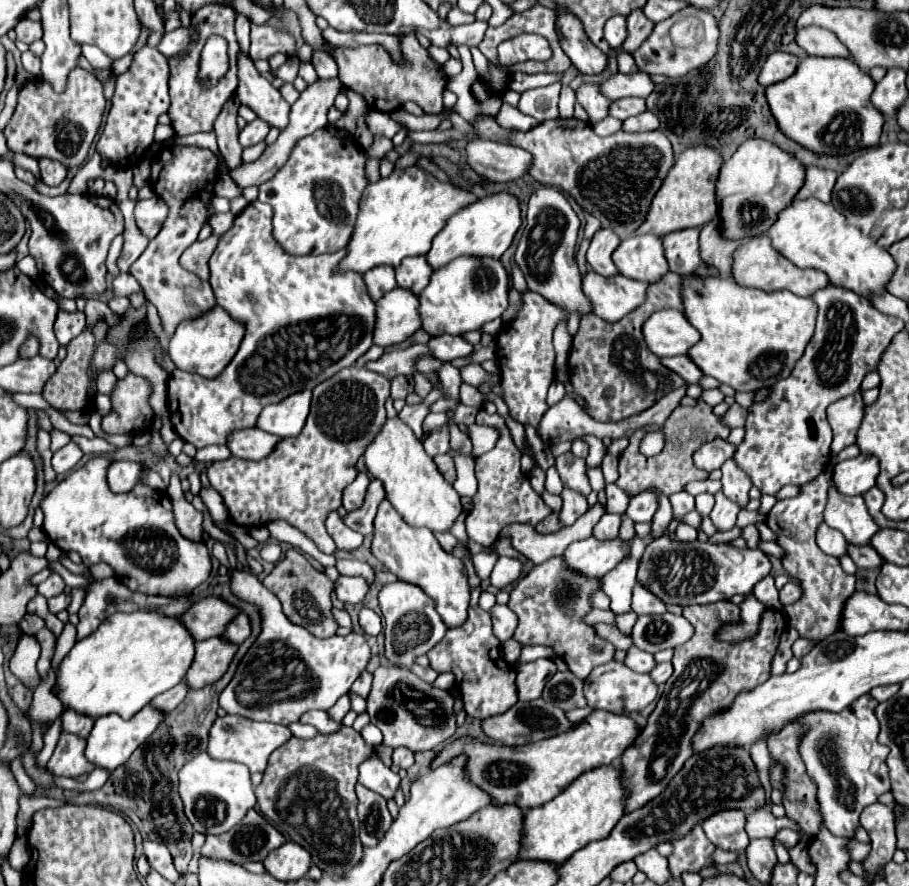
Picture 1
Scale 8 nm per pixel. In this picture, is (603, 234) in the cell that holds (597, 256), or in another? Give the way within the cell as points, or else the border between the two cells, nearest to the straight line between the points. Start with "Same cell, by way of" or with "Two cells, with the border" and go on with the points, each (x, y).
Same cell, by way of (602, 245)

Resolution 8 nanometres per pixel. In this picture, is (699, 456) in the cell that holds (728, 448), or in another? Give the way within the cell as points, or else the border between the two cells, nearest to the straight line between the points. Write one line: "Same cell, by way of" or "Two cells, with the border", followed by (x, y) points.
Same cell, by way of (715, 448)

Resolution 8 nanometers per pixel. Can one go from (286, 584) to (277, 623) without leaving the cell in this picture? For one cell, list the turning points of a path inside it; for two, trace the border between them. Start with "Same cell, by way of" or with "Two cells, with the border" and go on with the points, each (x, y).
Two cells, with the border (262, 582), (266, 589), (269, 589), (278, 597), (282, 611), (284, 611), (286, 617), (292, 623), (307, 629), (312, 635), (320, 639), (336, 634)

